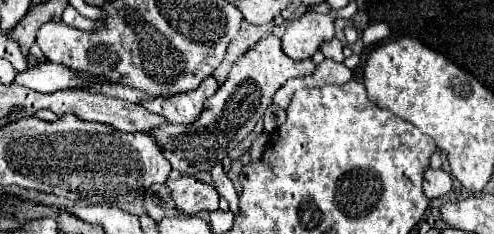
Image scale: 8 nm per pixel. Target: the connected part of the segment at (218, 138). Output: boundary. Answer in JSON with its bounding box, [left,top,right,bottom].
[152,34,316,214]

